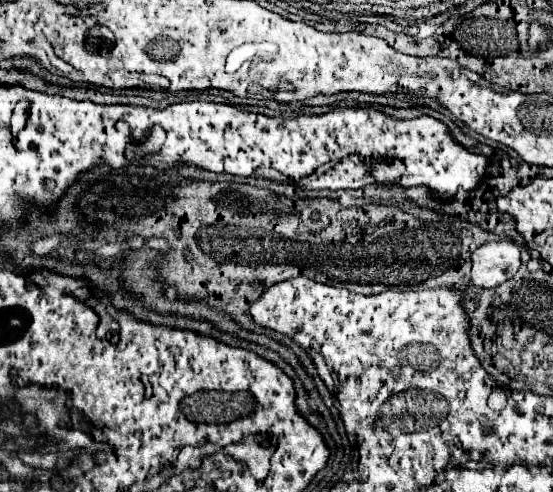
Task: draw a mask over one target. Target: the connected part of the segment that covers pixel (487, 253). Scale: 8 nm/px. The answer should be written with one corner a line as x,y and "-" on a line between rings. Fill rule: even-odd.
486,242
472,253
471,282
482,288
494,288
510,280
520,268
520,248
514,242

